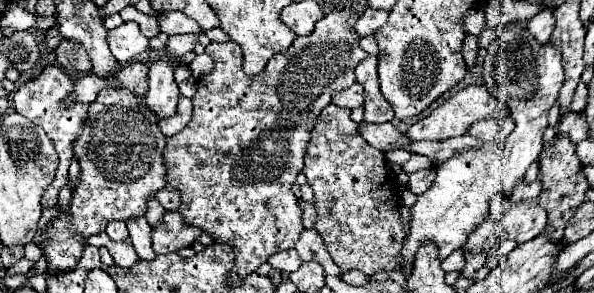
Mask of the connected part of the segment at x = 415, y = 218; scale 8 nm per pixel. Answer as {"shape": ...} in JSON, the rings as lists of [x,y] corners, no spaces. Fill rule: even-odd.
{"shape":[[[522,22],[498,26],[498,36],[492,40],[488,54],[484,56],[484,82],[492,92],[506,88],[506,94],[518,94],[508,100],[516,128],[502,146],[482,142],[476,150],[462,150],[462,154],[454,154],[454,158],[448,158],[436,168],[436,180],[410,208],[410,230],[400,248],[400,268],[412,268],[416,250],[428,240],[436,244],[440,260],[454,250],[460,250],[466,244],[468,234],[482,224],[490,210],[490,200],[498,192],[512,196],[514,188],[524,180],[528,166],[544,148],[542,134],[548,126],[548,110],[554,106],[564,82],[560,52],[550,42],[534,42]]]}

